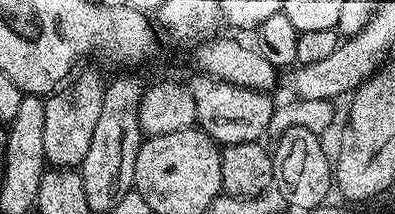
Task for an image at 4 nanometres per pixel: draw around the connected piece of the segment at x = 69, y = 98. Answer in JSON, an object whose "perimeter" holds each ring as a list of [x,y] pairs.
{"perimeter":[[[81,72],[62,90],[46,97],[45,158],[48,165],[53,168],[78,169],[82,165],[85,154],[89,154],[89,142],[93,142],[97,117],[101,115],[101,98],[105,80],[95,72]]]}

